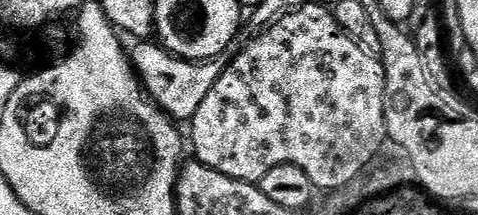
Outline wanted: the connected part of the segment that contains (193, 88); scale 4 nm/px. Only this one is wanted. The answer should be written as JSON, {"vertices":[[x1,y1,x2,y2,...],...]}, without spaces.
{"vertices":[[141,40,134,46,137,47,131,50,131,61,144,90,166,114,181,124,188,123,195,116,195,112,199,112,199,104,203,104,207,92,215,88,215,80,219,80,226,67,226,63,221,60,188,62,186,58,178,58,153,40]]}

